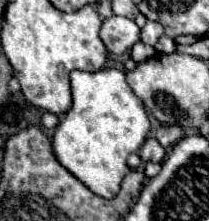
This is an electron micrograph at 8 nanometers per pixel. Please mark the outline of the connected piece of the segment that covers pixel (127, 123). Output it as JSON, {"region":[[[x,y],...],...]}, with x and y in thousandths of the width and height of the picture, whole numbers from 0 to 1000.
{"region":[[[483,312],[455,330],[340,321],[340,421],[349,421],[349,475],[301,520],[244,620],[254,692],[273,729],[407,846],[426,846],[455,882],[493,900],[541,900],[569,873],[579,819],[617,774],[608,747],[617,692],[656,683],[703,629],[703,602],[722,584],[713,529],[694,511],[675,448],[636,421],[636,403],[617,403],[617,376],[598,367],[598,330],[569,312]]]}

